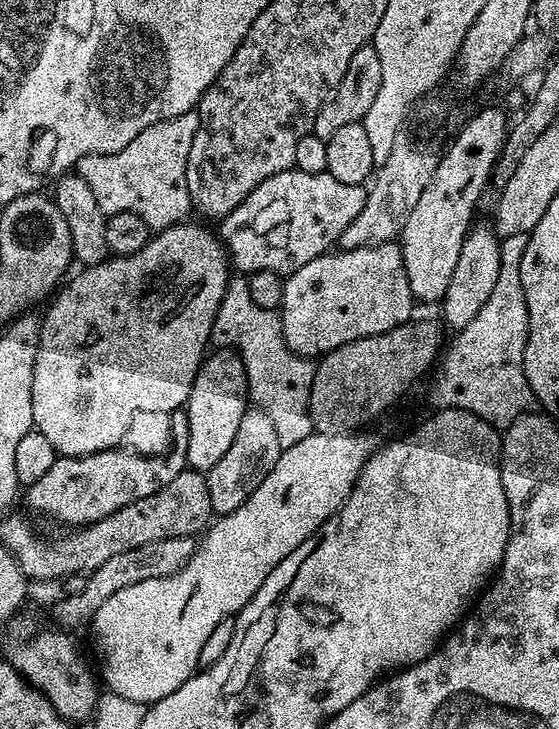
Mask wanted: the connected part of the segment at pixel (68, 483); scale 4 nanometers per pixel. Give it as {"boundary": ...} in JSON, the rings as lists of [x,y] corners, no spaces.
{"boundary":[[[177,410],[172,413],[172,447],[163,456],[140,456],[137,452],[129,452],[119,446],[89,456],[60,456],[43,478],[27,485],[28,504],[34,511],[45,512],[46,515],[53,516],[58,523],[64,524],[60,526],[93,524],[114,514],[114,510],[122,510],[122,506],[138,502],[138,498],[150,498],[154,490],[162,490],[162,486],[167,486],[172,479],[178,478],[178,474],[188,468],[186,446],[189,442],[190,422],[187,411]]]}

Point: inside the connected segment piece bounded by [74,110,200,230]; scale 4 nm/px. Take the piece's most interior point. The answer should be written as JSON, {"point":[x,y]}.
{"point":[147,178]}

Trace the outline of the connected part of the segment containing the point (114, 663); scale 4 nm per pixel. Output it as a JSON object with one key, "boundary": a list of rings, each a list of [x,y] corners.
{"boundary":[[[313,431],[311,436],[302,438],[302,442],[294,442],[294,446],[281,451],[278,462],[274,462],[274,470],[270,470],[270,474],[266,474],[266,478],[262,478],[258,490],[254,490],[254,494],[250,494],[250,498],[246,498],[246,502],[242,502],[242,506],[238,506],[238,510],[213,519],[209,523],[206,531],[199,537],[194,554],[188,559],[182,570],[178,570],[166,578],[146,578],[146,582],[134,582],[134,586],[126,586],[122,590],[118,590],[118,594],[106,598],[105,604],[98,606],[98,614],[94,614],[94,618],[90,621],[92,636],[96,639],[96,652],[100,655],[98,676],[103,687],[122,698],[151,706],[162,698],[166,698],[166,694],[174,694],[174,690],[178,690],[178,686],[182,686],[182,682],[189,680],[200,668],[198,653],[202,651],[202,645],[210,639],[210,633],[214,630],[214,626],[218,626],[218,622],[223,620],[233,619],[242,611],[250,602],[250,598],[254,598],[254,594],[258,594],[258,590],[262,586],[262,582],[266,582],[270,570],[274,570],[274,566],[278,566],[278,562],[282,562],[282,558],[286,558],[286,554],[294,554],[294,550],[298,550],[298,546],[302,546],[302,542],[306,542],[306,538],[310,538],[310,534],[314,534],[320,529],[346,502],[362,466],[374,451],[374,443],[372,444],[371,438],[364,435],[327,436],[321,432]]]}

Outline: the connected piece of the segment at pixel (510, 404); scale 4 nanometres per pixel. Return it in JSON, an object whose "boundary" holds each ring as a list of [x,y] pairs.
{"boundary":[[[510,236],[500,241],[500,265],[498,266],[498,282],[490,293],[490,298],[474,314],[474,322],[470,322],[455,333],[456,338],[449,343],[447,350],[439,361],[433,375],[434,382],[430,388],[430,400],[435,409],[462,409],[482,418],[497,430],[512,425],[518,417],[531,415],[539,409],[537,396],[530,389],[524,368],[525,346],[528,341],[529,310],[526,306],[526,294],[522,294],[522,274],[520,263],[522,254],[526,254],[527,236]]]}

